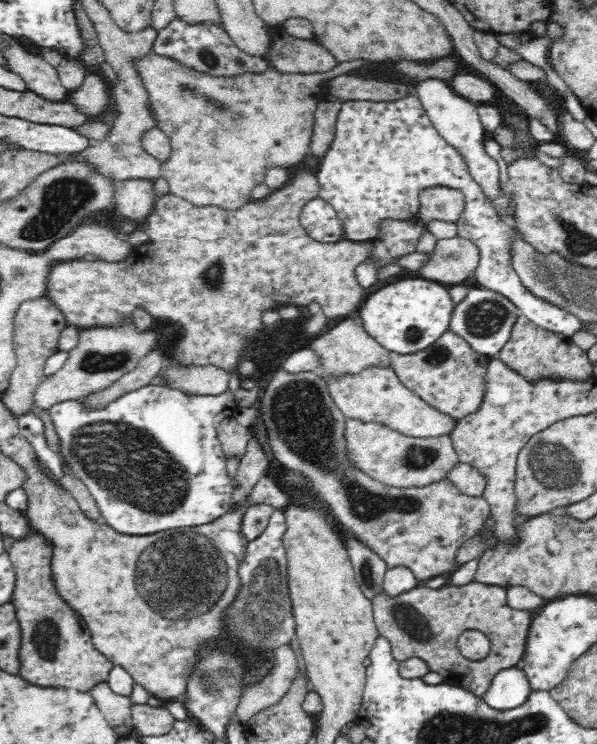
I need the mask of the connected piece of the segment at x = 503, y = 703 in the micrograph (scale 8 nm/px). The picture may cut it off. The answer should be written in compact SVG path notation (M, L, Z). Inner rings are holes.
M506 668L498 672L492 680L490 690L484 694L484 702L492 706L496 712L506 712L510 708L516 708L528 700L532 694L528 676L520 668Z

